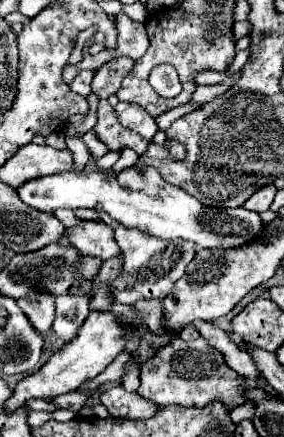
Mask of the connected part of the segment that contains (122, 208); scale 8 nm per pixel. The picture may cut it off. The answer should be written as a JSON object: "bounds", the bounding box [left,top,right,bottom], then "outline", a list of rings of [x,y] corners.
{"bounds":[17,161,263,247],"outline":[[[137,161],[133,167],[123,169],[121,173],[113,171],[83,171],[83,173],[57,173],[53,177],[37,177],[27,181],[17,189],[23,203],[37,211],[53,213],[59,207],[77,209],[77,207],[103,207],[107,215],[117,219],[125,229],[139,229],[145,235],[157,239],[189,239],[197,247],[237,247],[259,235],[263,221],[257,213],[247,211],[245,207],[235,209],[213,209],[201,205],[195,197],[163,181],[157,169],[141,165]]]}

